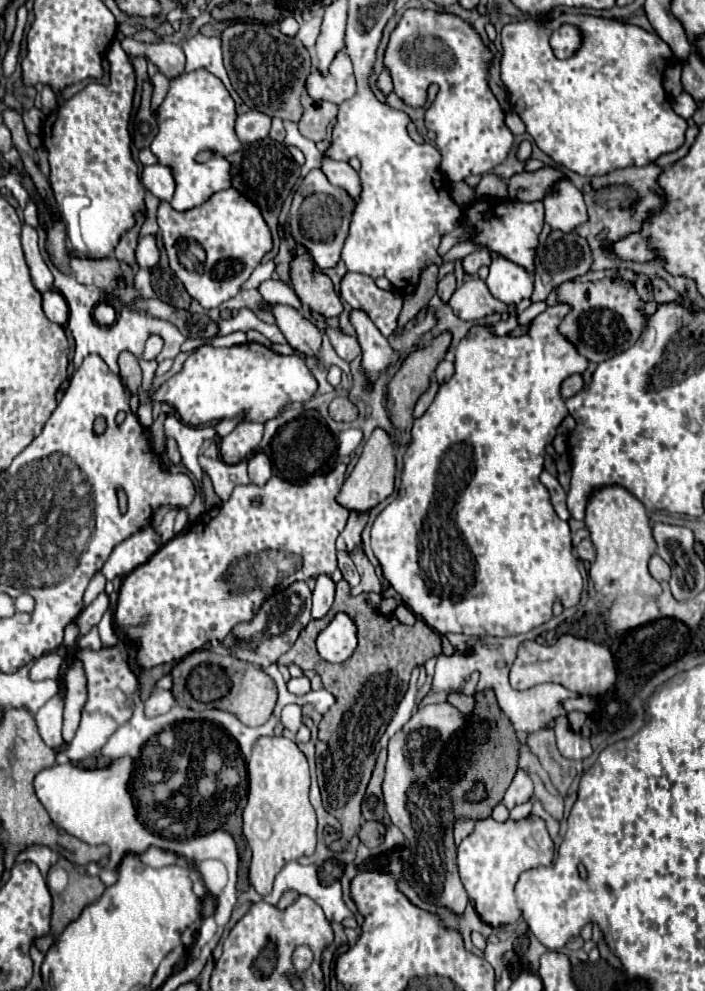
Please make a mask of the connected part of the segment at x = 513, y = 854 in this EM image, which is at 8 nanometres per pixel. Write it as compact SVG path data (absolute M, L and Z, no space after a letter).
M492 817L476 821L474 833L466 837L458 849L458 869L462 885L468 897L474 899L474 907L482 921L492 927L516 923L520 909L514 897L514 885L520 873L550 865L554 859L554 843L546 831L546 823L538 817L526 817L524 821L498 823Z

